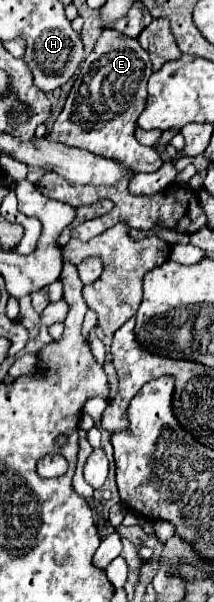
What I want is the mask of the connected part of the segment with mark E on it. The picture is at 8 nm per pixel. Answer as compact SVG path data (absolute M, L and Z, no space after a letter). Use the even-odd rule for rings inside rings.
M106 29L100 35L94 51L80 65L80 71L76 75L72 91L66 99L66 105L64 105L62 113L58 115L48 139L70 145L70 147L82 147L82 149L88 149L96 155L118 157L118 161L122 161L124 165L130 165L134 169L134 173L140 173L140 171L148 173L148 171L160 169L162 159L160 159L158 151L154 147L140 145L138 139L134 137L134 131L138 125L138 115L146 107L146 97L148 97L146 83L148 83L150 75L152 75L152 63L150 63L146 49L140 47L138 39L132 39L124 33L118 33L116 29Z

